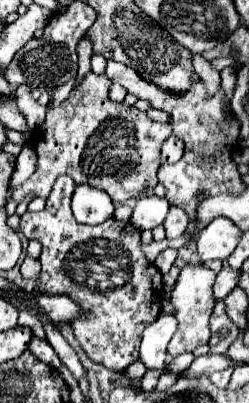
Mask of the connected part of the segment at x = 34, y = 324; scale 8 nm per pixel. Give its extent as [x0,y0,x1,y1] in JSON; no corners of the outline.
[18,306,46,339]

